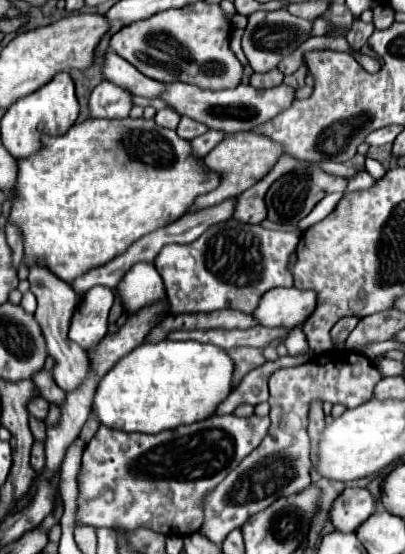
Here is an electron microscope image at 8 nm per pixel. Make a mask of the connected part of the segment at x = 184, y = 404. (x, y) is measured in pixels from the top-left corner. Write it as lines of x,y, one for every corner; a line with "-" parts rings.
160,341
160,343
146,343
136,347
132,353
122,357
110,373
100,381
98,391
94,395
92,413
96,419
112,429
118,431
138,431
138,433
160,433
166,429
176,429
178,425
190,425
210,417
216,405
226,399
232,391
232,359
226,351
204,345
198,341

